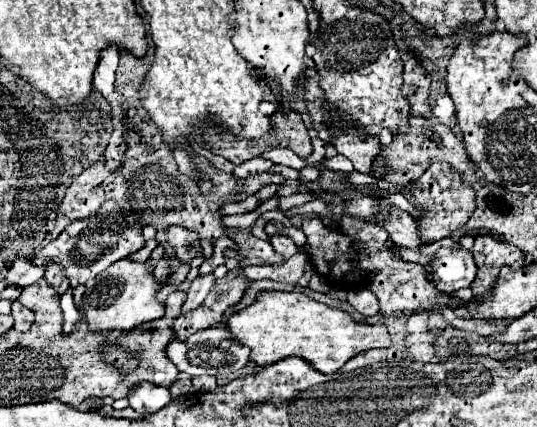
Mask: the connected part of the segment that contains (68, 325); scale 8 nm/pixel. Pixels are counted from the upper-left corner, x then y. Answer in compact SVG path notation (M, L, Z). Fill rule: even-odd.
M67 290L61 296L61 312L63 312L63 333L70 334L81 322L81 312L77 310L77 304L73 300L73 290Z

